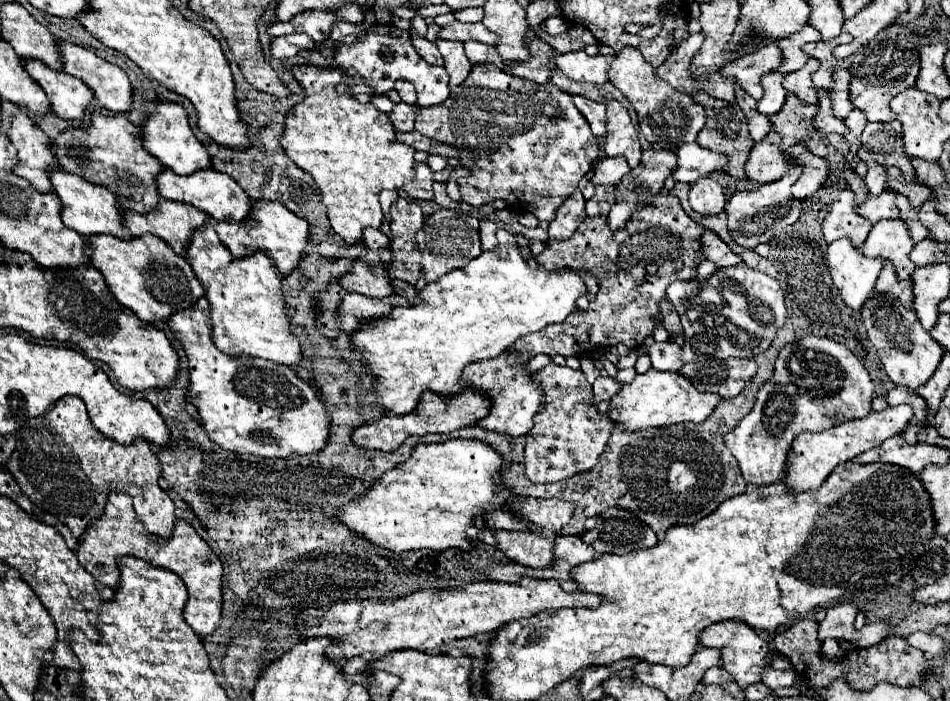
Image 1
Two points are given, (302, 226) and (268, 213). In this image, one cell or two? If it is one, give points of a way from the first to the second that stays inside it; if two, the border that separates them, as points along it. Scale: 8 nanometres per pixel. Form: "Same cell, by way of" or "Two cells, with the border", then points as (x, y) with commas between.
Same cell, by way of (285, 221)

